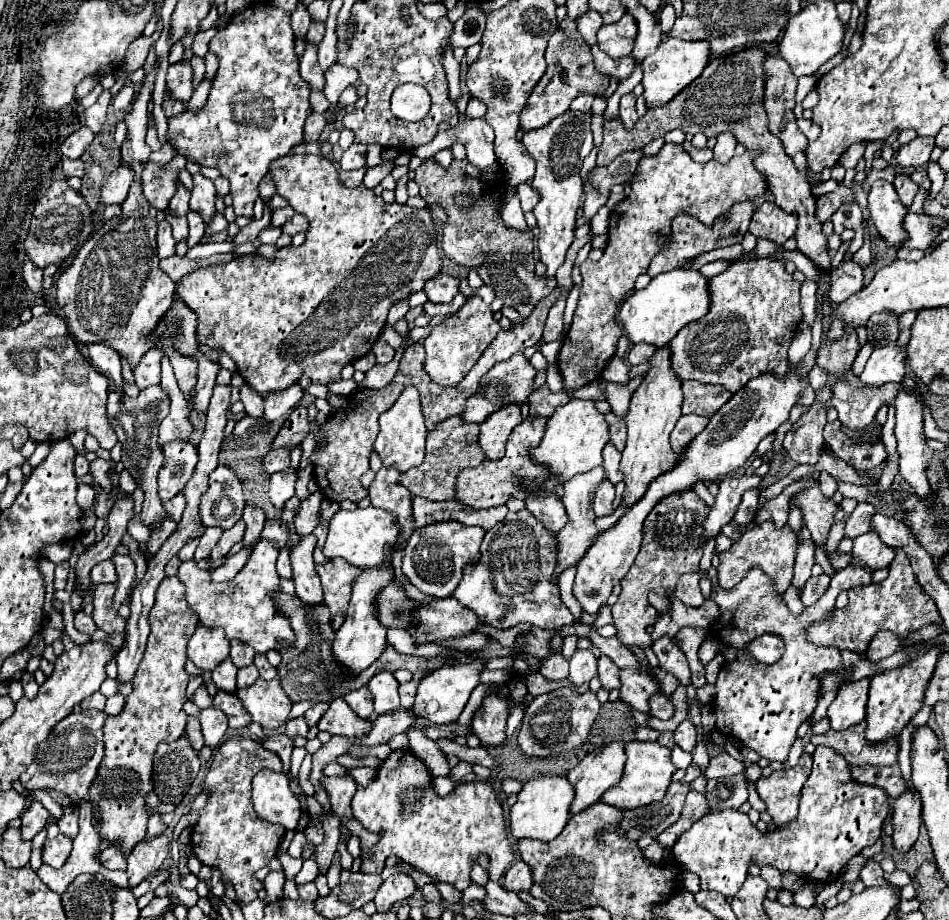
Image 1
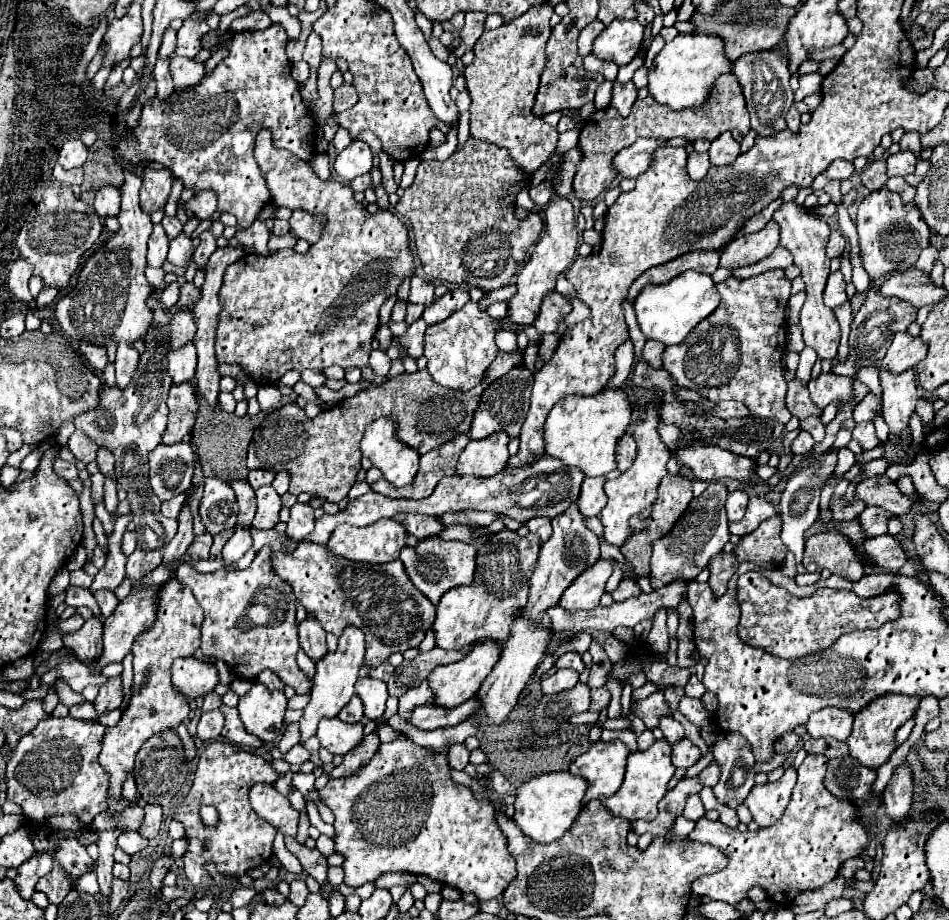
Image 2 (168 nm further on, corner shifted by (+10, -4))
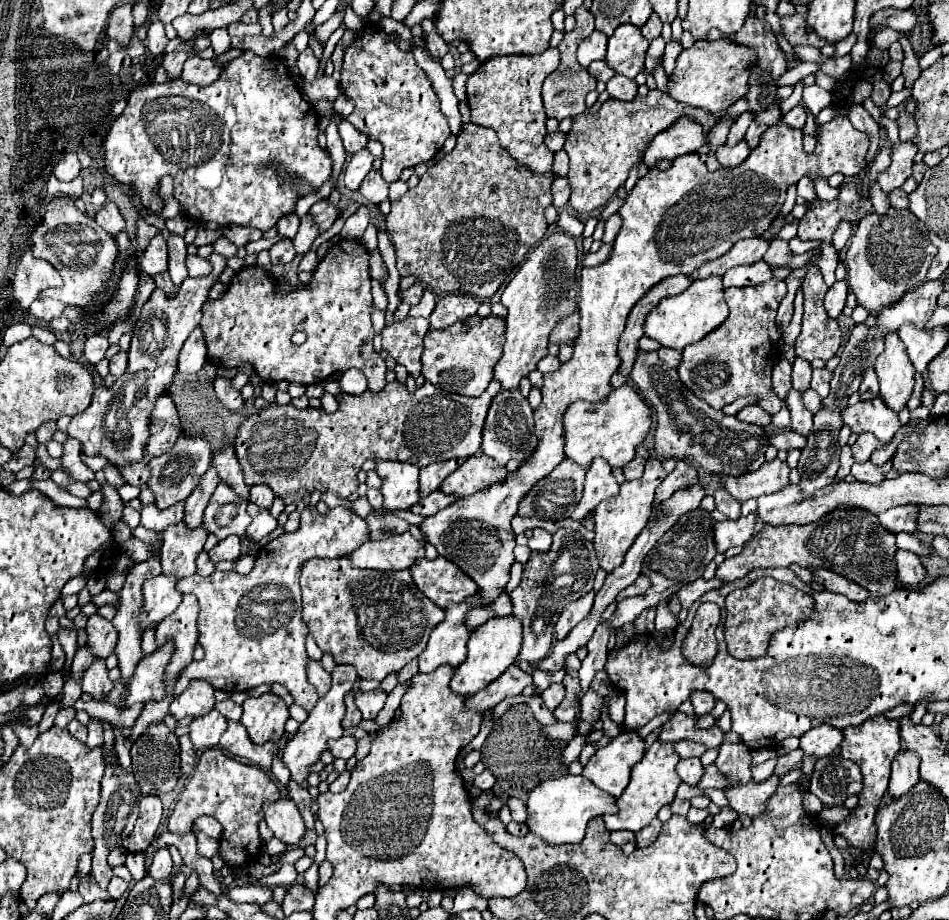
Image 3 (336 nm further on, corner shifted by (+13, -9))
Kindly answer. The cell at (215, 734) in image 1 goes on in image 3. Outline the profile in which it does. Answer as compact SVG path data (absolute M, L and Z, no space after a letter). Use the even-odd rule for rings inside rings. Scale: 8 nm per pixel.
M213 709L211 713L191 721L189 737L195 749L203 751L203 749L215 747L219 743L219 737L225 733L225 729L227 729L227 719L217 709Z

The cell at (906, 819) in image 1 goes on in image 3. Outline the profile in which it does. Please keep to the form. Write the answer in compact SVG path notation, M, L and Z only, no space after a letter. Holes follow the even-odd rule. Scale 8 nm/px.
M899 751L891 765L889 795L893 799L905 795L919 781L919 759L913 751Z

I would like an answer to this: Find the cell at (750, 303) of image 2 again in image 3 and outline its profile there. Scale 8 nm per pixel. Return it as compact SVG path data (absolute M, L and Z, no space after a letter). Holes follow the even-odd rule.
M769 279L755 287L729 287L725 289L725 301L729 305L727 321L711 335L683 349L683 361L679 365L681 381L713 409L723 409L739 397L759 395L759 405L775 415L781 409L781 401L771 393L771 371L779 357L779 329L775 325L775 313L785 297L785 281Z

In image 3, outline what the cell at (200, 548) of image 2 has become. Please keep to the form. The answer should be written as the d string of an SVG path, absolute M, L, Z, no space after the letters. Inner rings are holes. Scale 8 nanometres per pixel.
M203 551L203 553L199 555L199 559L197 559L197 573L199 573L201 577L209 577L213 571L215 571L215 565L209 561L207 551Z

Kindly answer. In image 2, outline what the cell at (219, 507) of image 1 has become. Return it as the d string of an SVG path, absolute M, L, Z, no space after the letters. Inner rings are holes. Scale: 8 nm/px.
M206 478L200 502L200 518L206 530L214 536L224 528L234 528L236 514L238 504L230 484L220 478Z

